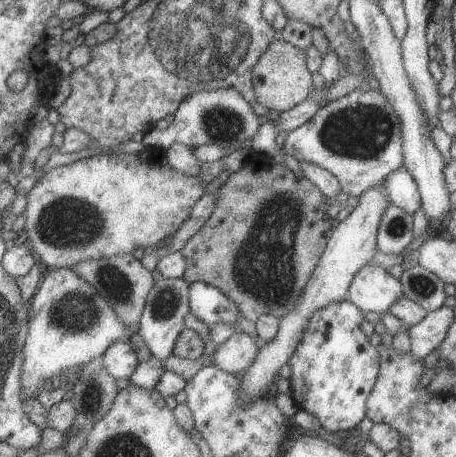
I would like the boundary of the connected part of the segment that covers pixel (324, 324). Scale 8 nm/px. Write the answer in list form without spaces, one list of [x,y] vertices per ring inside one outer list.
[[[349,299],[332,302],[308,316],[300,336],[287,364],[290,375],[287,378],[289,393],[295,407],[307,411],[315,417],[321,427],[332,431],[350,431],[365,416],[365,403],[379,370],[379,355],[377,349],[368,342],[368,337],[360,330],[364,321],[361,312]]]

